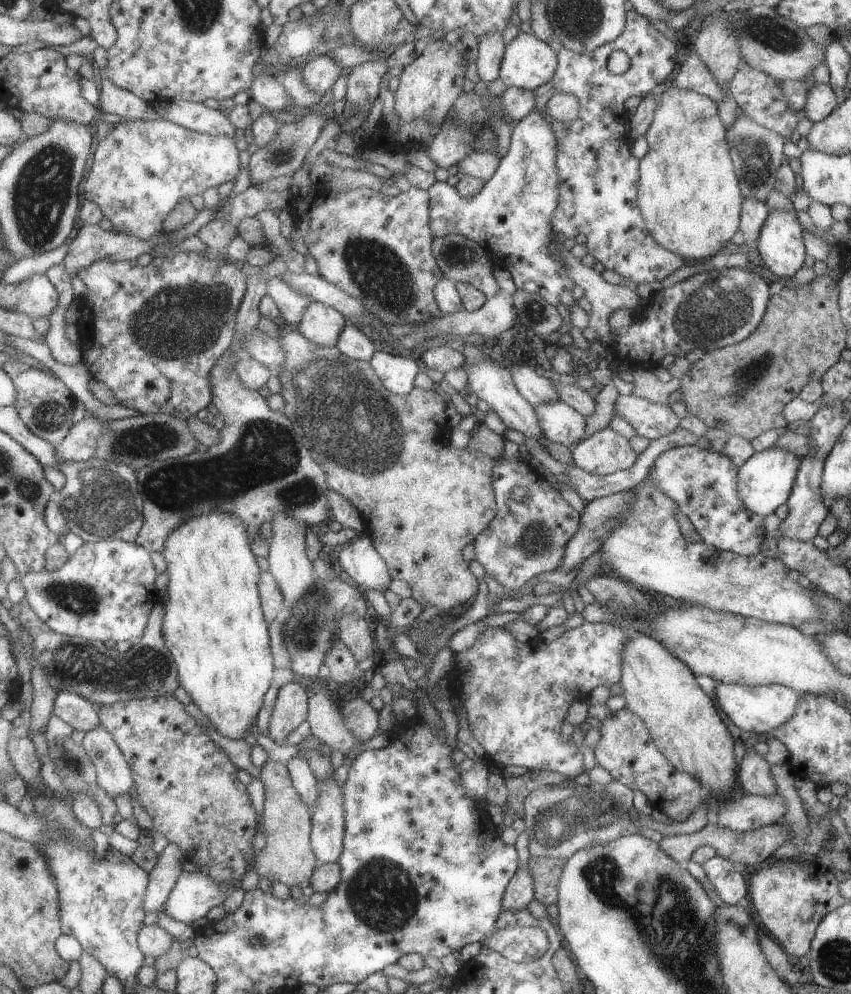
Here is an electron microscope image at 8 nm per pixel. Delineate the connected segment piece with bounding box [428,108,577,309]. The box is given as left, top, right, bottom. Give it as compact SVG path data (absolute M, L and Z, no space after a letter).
M536 108L532 113L529 113L525 118L522 118L511 130L511 145L509 147L508 153L501 159L500 167L496 172L496 175L487 182L483 187L483 190L474 197L467 198L464 197L456 185L451 185L446 181L437 181L428 191L430 192L430 208L433 210L430 214L431 226L434 237L444 237L447 235L463 235L467 238L473 239L477 244L487 248L487 252L492 257L493 262L496 266L506 267L513 278L514 284L517 289L527 291L528 293L542 296L547 302L550 302L553 306L559 306L563 304L568 309L573 307L576 302L576 296L574 295L574 289L577 284L573 280L573 277L568 273L569 265L564 261L563 257L560 257L560 252L558 251L558 244L554 243L554 238L556 237L556 232L553 228L553 217L560 205L560 170L557 166L558 159L558 141L555 140L555 132L553 132L553 124L551 120L547 118L547 108L546 113L539 112L539 108Z

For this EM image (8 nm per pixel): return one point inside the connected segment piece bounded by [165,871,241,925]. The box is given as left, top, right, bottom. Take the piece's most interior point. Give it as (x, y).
(195, 894)

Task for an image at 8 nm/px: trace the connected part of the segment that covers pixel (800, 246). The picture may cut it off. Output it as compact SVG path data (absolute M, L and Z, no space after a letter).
M769 209L756 239L763 265L779 277L793 276L807 253L803 233L794 209Z

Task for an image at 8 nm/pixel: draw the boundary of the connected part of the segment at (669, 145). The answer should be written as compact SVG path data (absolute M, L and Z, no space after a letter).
M671 86L658 98L652 123L645 132L648 149L640 160L637 204L651 238L684 262L710 258L735 234L740 221L741 193L728 153L726 130L719 120L716 102L693 91Z

